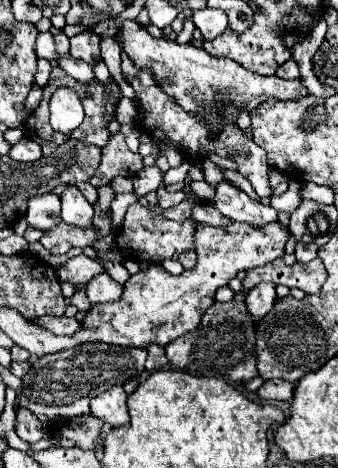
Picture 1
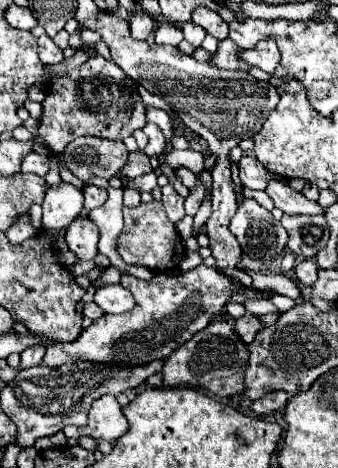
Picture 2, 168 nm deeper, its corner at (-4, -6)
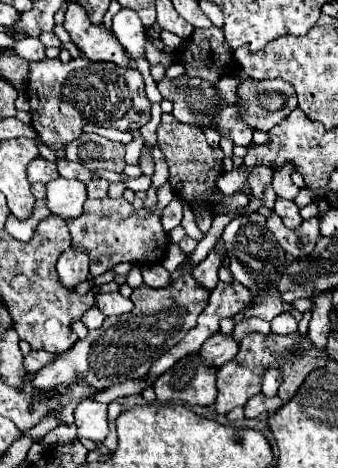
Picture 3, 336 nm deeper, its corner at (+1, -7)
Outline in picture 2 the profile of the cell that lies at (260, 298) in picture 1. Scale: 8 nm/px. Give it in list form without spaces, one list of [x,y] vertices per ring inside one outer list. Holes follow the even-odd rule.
[[[245,314],[243,318],[239,318],[237,322],[235,322],[235,332],[239,334],[239,336],[243,336],[243,342],[251,342],[253,338],[255,338],[255,334],[261,330],[261,320],[259,320],[259,316],[257,314]]]

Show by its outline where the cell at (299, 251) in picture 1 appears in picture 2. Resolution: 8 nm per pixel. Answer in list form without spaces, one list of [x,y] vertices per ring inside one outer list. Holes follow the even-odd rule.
[[[303,260],[295,266],[295,276],[307,284],[315,282],[315,276],[317,276],[317,264],[313,260]]]

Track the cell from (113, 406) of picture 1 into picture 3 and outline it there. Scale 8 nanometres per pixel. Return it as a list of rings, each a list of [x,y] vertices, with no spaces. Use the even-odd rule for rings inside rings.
[[[84,399],[74,409],[74,425],[78,427],[78,439],[86,437],[90,441],[104,441],[108,435],[108,405]]]

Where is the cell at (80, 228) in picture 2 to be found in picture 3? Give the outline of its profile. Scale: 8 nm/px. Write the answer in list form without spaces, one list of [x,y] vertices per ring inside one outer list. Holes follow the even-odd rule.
[[[74,249],[64,251],[58,259],[56,269],[62,287],[70,291],[74,291],[78,283],[88,279],[88,259],[86,255],[82,255],[82,251],[74,251]]]

